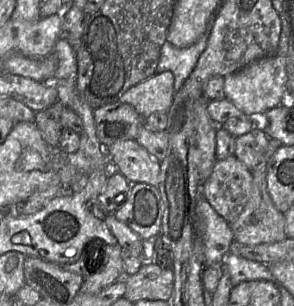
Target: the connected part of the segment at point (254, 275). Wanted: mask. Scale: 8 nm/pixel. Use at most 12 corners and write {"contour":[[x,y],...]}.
{"contour":[[237,253],[221,265],[232,286],[252,280],[274,281],[268,265]]}

